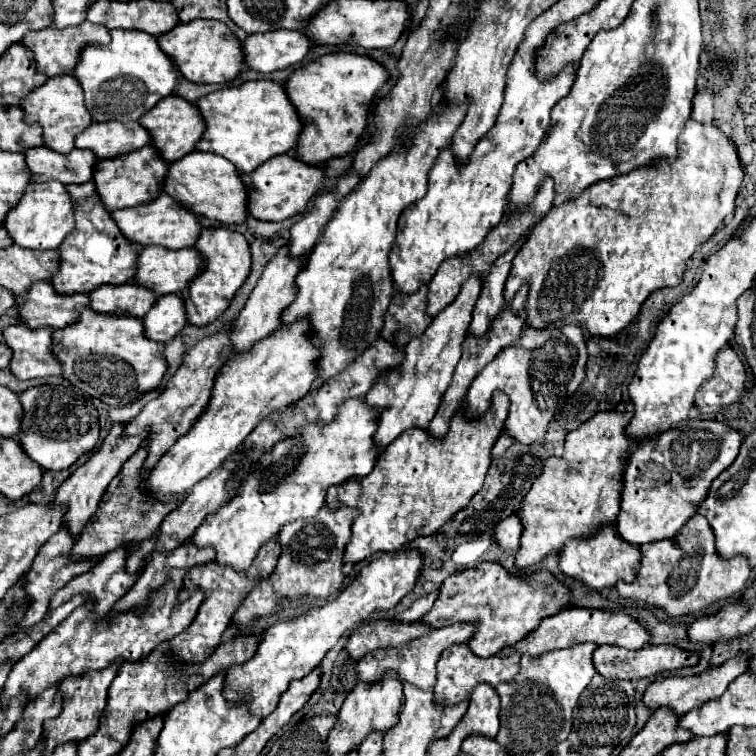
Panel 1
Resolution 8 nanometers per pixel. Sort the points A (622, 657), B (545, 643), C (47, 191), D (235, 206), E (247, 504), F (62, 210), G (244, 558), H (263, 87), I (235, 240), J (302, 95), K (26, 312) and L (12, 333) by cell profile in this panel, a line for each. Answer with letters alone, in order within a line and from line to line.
A
B
C F
D
E G
H
I
J
K
L

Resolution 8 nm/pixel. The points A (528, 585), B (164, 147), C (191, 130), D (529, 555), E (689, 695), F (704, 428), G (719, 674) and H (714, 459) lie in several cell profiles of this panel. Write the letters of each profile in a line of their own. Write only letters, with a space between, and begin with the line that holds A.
A
B C
D
E G
F H

